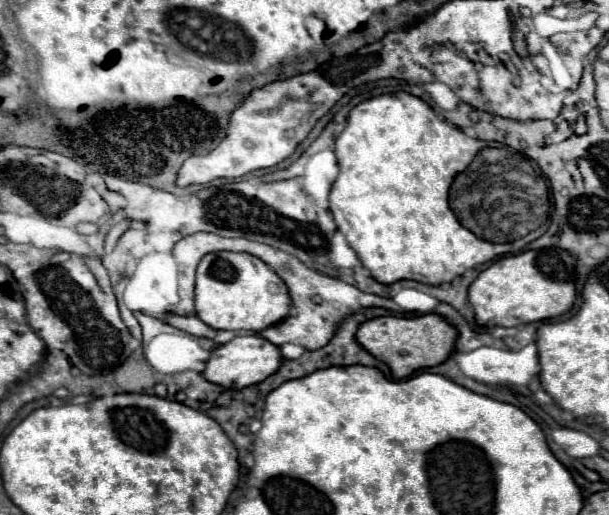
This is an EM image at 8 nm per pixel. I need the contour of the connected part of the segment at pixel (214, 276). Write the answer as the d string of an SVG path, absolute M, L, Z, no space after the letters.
M210 253L196 271L196 315L212 329L264 331L288 317L290 293L286 283L250 253Z

